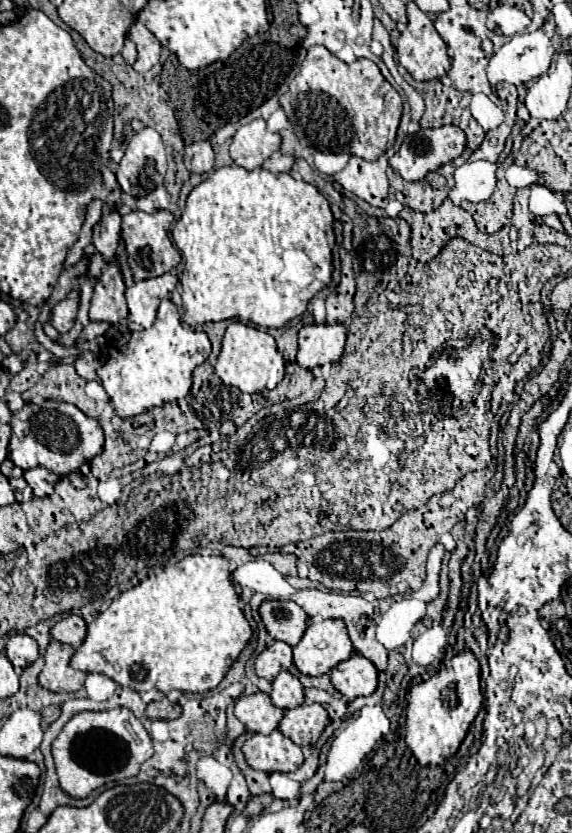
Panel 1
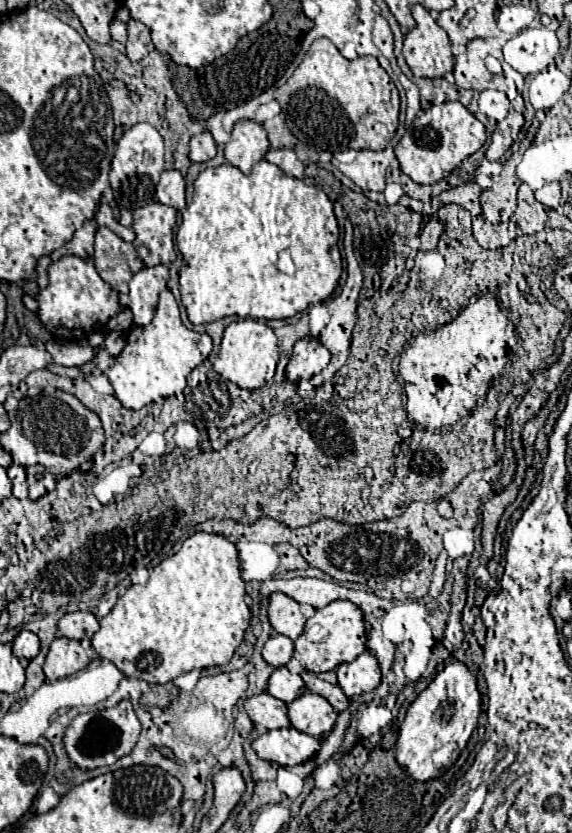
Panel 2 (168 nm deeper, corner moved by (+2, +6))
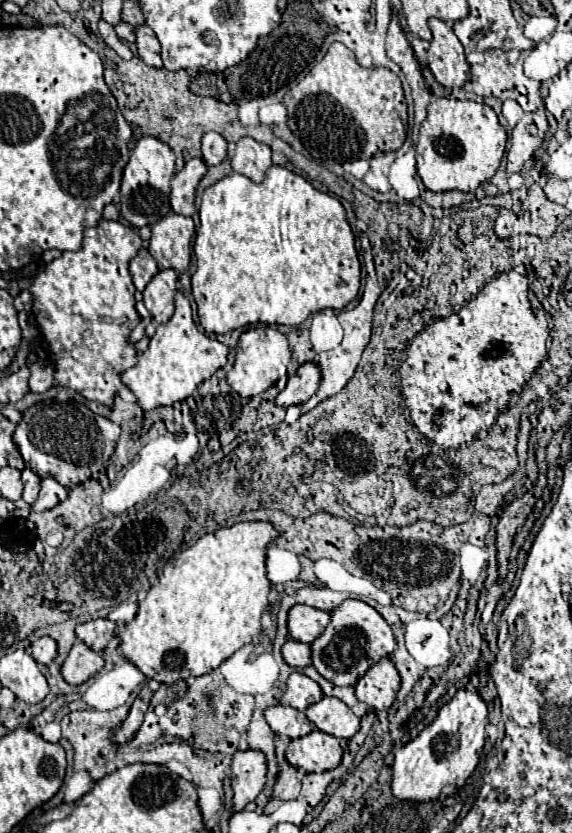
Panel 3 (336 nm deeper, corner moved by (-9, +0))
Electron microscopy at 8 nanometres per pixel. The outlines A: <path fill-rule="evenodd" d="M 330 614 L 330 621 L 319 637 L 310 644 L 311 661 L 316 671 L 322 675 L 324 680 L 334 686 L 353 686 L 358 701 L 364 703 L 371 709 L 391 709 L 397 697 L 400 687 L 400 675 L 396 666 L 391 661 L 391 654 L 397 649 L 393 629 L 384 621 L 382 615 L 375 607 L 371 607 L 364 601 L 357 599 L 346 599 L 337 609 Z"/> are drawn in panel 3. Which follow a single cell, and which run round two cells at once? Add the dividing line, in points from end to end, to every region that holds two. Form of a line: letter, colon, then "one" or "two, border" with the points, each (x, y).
A: two, border (389, 657), (380, 658), (375, 662), (353, 686)

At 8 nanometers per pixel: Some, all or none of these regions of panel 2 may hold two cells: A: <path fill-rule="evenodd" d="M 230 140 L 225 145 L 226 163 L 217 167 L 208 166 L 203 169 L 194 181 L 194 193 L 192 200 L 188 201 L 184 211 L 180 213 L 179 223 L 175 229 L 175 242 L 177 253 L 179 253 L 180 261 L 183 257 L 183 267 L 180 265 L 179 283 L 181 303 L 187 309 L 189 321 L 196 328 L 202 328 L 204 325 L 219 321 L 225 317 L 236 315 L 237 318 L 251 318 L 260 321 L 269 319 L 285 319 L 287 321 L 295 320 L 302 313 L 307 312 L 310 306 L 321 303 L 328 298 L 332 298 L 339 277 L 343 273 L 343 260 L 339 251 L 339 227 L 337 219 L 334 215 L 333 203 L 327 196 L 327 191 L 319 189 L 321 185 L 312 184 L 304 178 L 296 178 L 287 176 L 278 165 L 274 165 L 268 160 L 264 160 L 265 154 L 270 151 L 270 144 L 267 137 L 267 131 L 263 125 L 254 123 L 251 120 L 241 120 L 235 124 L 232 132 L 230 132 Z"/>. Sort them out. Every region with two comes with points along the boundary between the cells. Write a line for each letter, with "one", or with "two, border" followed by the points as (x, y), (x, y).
A: two, border (263, 160), (259, 160), (247, 175), (233, 164), (227, 162)

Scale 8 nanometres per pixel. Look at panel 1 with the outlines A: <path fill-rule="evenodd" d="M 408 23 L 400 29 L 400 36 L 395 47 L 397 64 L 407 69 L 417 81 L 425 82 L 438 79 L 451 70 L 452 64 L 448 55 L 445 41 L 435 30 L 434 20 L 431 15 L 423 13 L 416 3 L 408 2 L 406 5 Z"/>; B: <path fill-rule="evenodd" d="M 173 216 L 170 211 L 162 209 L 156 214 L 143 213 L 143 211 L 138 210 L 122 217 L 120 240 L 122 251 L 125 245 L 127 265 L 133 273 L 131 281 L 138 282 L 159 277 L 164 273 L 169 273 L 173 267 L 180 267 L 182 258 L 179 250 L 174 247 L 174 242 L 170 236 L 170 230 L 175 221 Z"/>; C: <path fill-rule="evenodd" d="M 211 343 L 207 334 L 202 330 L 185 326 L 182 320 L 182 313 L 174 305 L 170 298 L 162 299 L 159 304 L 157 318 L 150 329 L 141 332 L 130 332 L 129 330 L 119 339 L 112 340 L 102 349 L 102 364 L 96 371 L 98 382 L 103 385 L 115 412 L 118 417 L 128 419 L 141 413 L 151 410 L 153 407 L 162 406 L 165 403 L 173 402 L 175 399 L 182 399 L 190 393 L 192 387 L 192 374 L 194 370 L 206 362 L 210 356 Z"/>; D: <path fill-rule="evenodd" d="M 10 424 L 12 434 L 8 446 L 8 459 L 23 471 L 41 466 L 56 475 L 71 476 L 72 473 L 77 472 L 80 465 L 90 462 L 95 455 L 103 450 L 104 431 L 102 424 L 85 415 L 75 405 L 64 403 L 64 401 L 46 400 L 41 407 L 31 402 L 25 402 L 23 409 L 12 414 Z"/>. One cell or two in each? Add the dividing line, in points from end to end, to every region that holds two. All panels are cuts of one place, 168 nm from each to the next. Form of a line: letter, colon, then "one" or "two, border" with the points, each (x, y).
A: one
B: one
C: one
D: one

